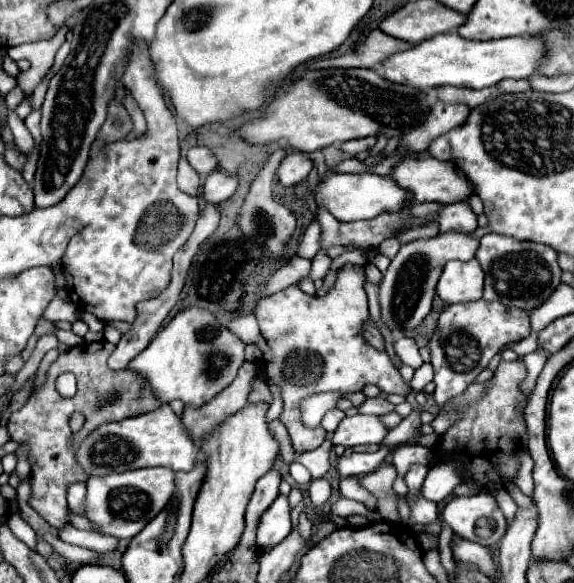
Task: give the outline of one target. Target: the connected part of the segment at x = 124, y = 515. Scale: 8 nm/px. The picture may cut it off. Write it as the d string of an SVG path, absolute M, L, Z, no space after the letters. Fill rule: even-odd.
M167 467L135 469L113 473L109 477L89 477L85 495L85 517L97 525L97 533L113 535L119 539L133 539L171 499L175 473Z

